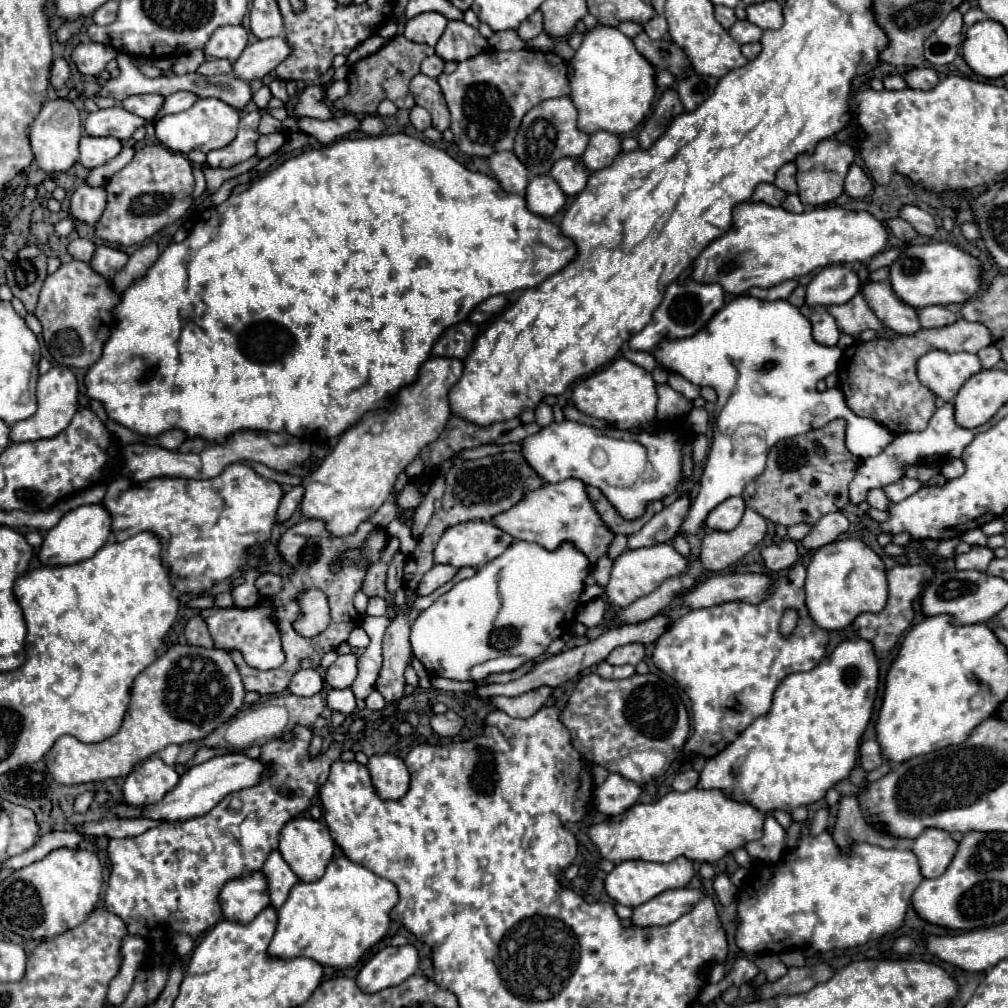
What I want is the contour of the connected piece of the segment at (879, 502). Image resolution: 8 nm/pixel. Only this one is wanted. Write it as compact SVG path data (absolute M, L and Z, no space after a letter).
M874 488L874 490L870 490L870 494L868 494L868 504L870 504L872 508L886 510L886 508L888 508L888 504L890 504L890 500L886 498L884 490L880 490L880 488Z

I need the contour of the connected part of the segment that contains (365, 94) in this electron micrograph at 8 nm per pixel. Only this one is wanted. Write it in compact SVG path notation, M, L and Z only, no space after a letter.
M404 36L390 38L378 52L358 60L348 70L348 94L340 100L336 100L332 106L336 112L346 114L358 114L358 116L372 116L382 100L392 100L398 108L410 110L416 102L408 88L410 80L420 72L420 64L426 56L432 56L434 48L428 44L416 44L406 40Z

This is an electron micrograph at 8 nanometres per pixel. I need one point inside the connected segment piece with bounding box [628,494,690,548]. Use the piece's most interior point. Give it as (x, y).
(663, 526)

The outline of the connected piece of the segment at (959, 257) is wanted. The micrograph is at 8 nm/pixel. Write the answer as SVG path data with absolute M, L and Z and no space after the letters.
M926 242L908 246L890 266L890 284L902 302L912 308L932 304L968 302L982 284L982 264L978 258L948 242Z

